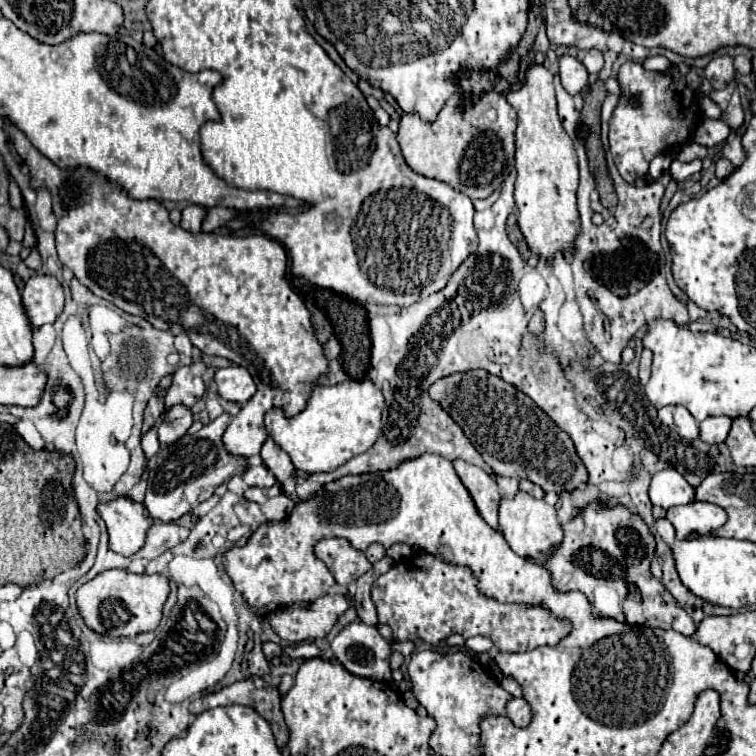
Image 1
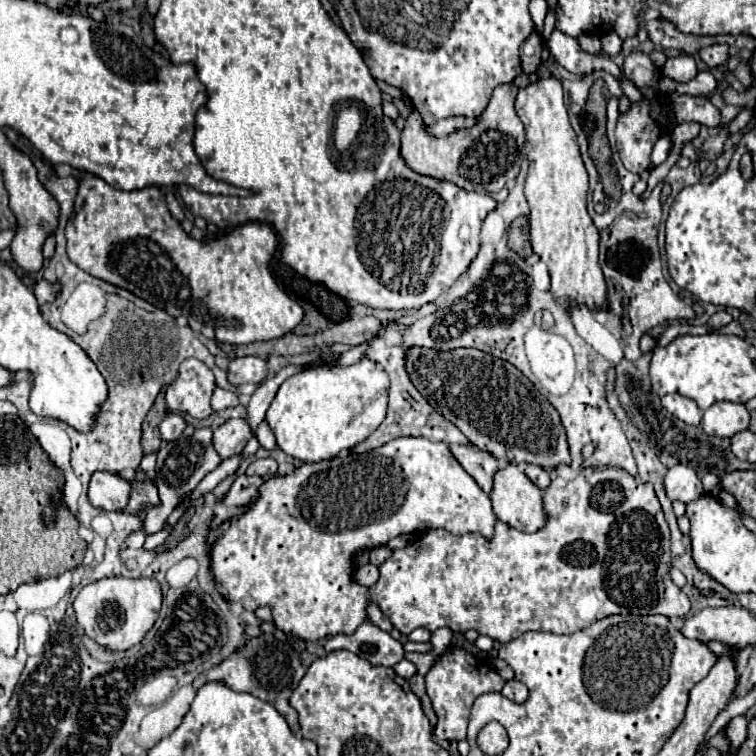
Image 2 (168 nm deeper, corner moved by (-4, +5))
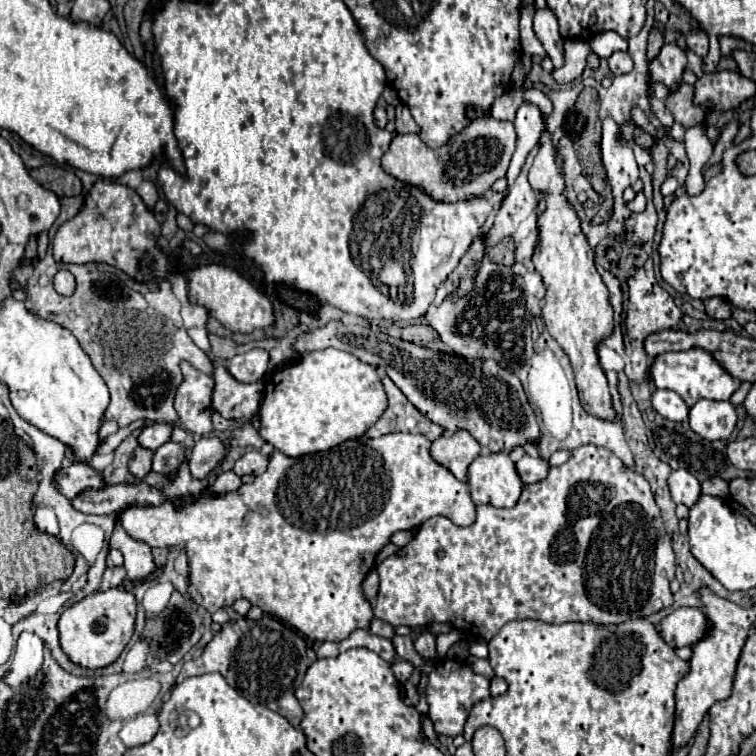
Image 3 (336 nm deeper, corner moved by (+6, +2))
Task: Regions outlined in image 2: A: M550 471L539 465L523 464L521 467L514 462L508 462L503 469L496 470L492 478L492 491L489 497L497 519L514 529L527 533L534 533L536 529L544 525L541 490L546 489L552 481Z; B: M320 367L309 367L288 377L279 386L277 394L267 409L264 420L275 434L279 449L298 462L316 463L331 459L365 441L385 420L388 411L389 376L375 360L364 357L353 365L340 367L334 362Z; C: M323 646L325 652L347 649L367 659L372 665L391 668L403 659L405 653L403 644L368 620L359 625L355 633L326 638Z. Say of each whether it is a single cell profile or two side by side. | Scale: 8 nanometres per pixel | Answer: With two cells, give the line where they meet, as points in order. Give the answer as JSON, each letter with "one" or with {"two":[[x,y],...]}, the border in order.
{"A":{"two":[[522,466],[524,474],[540,490]]},"B":"one","C":"one"}

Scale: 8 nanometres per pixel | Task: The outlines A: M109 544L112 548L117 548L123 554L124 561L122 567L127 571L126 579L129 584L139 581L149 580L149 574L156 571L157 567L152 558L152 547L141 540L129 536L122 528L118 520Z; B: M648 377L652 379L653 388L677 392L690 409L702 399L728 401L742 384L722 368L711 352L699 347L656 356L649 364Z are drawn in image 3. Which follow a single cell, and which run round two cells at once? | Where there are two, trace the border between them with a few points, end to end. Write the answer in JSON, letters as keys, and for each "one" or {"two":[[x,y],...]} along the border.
{"A":"one","B":"one"}

